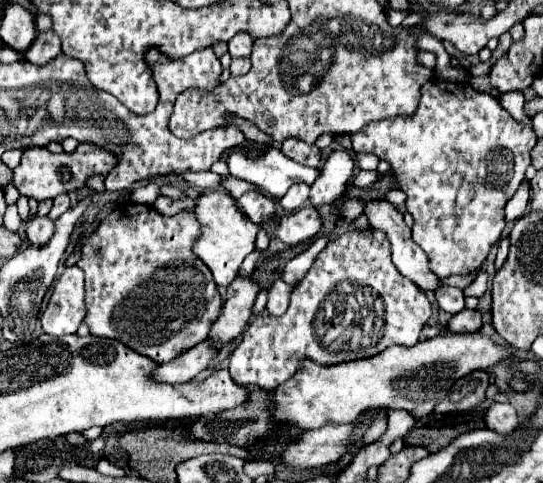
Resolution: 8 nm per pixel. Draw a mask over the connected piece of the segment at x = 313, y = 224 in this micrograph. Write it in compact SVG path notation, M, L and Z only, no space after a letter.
M303 207L291 215L279 217L273 227L273 235L279 237L287 245L297 245L305 239L311 239L321 229L321 219L315 207Z

